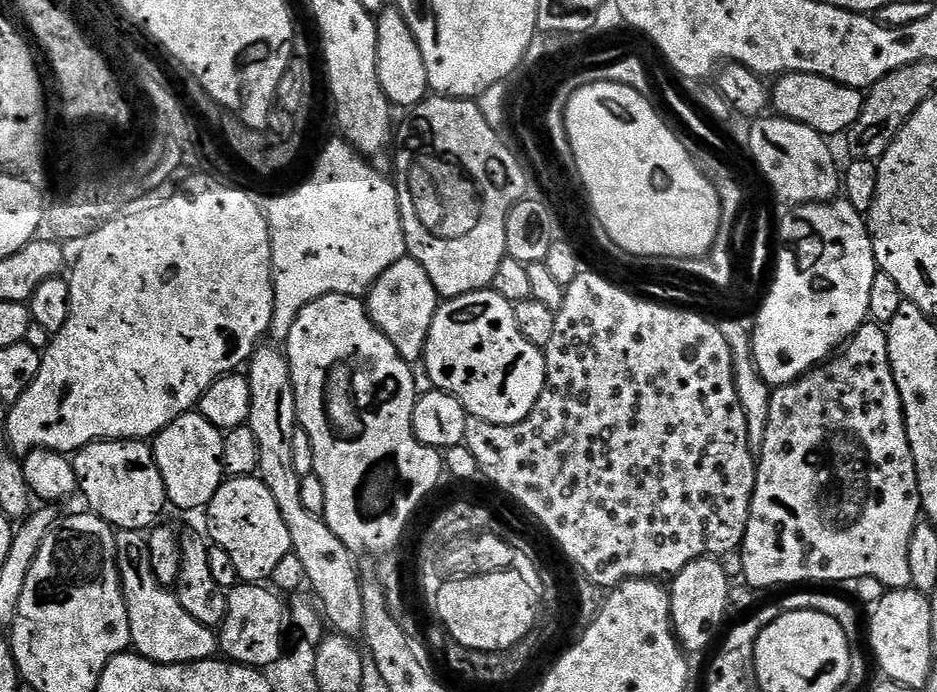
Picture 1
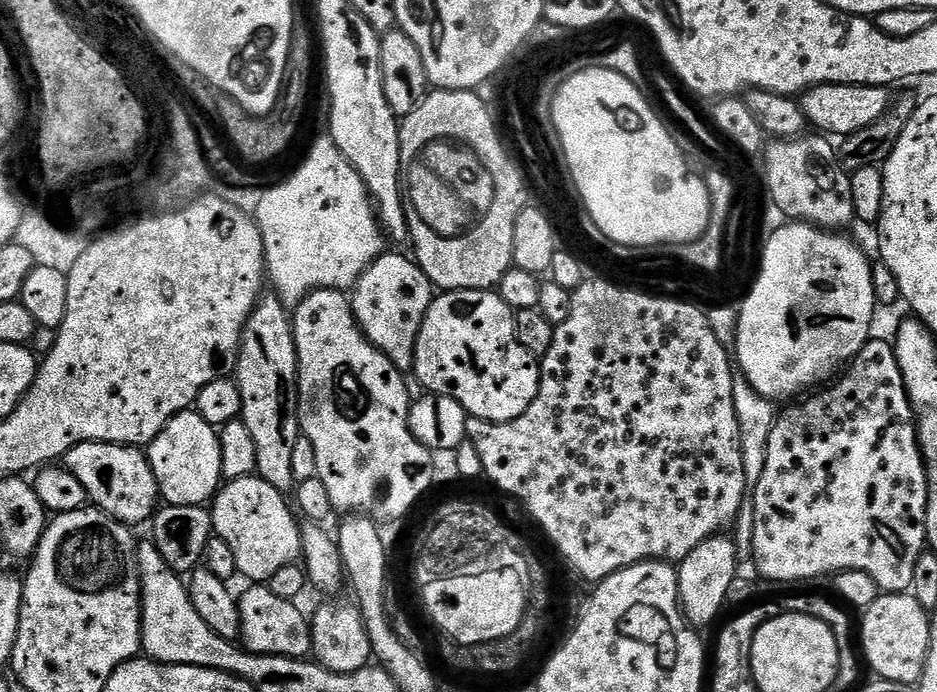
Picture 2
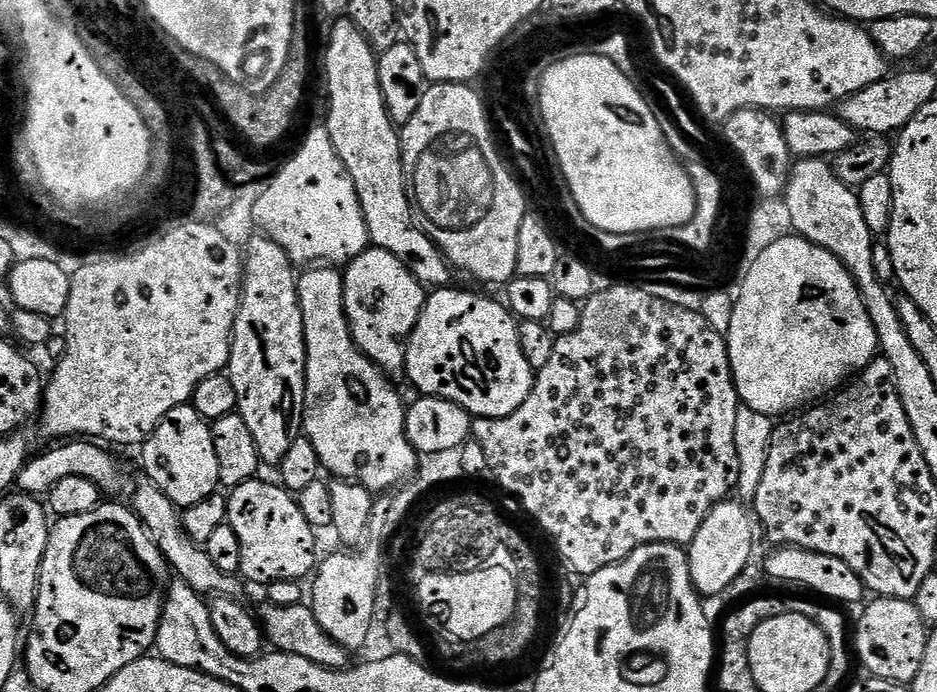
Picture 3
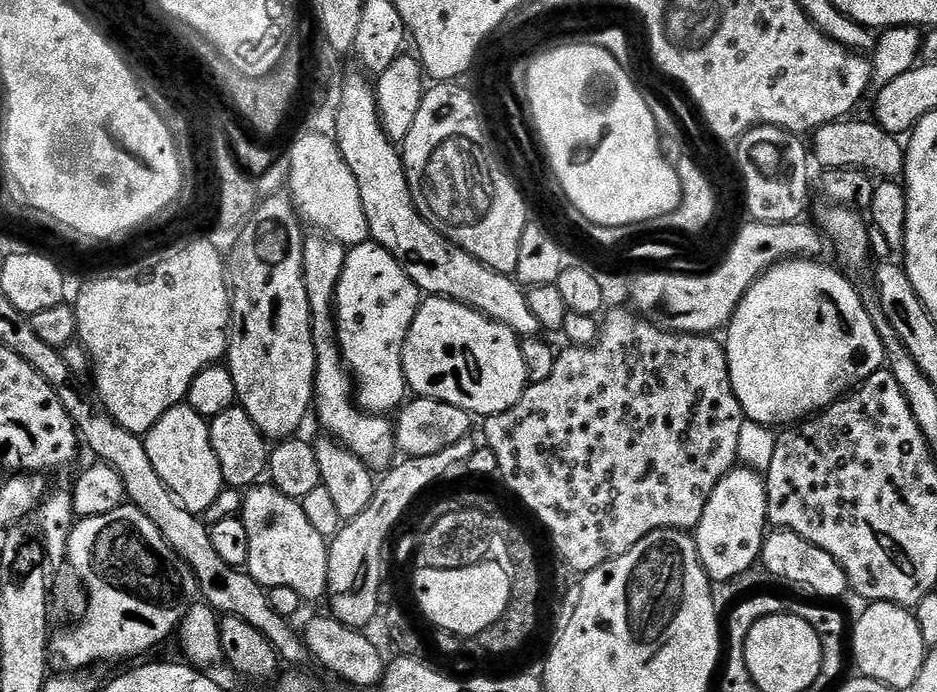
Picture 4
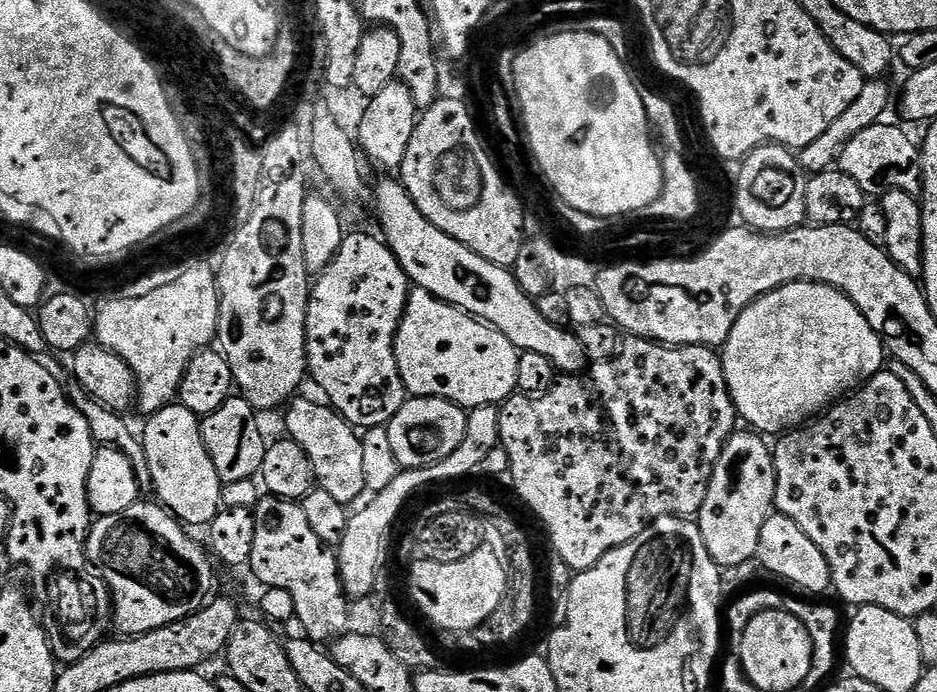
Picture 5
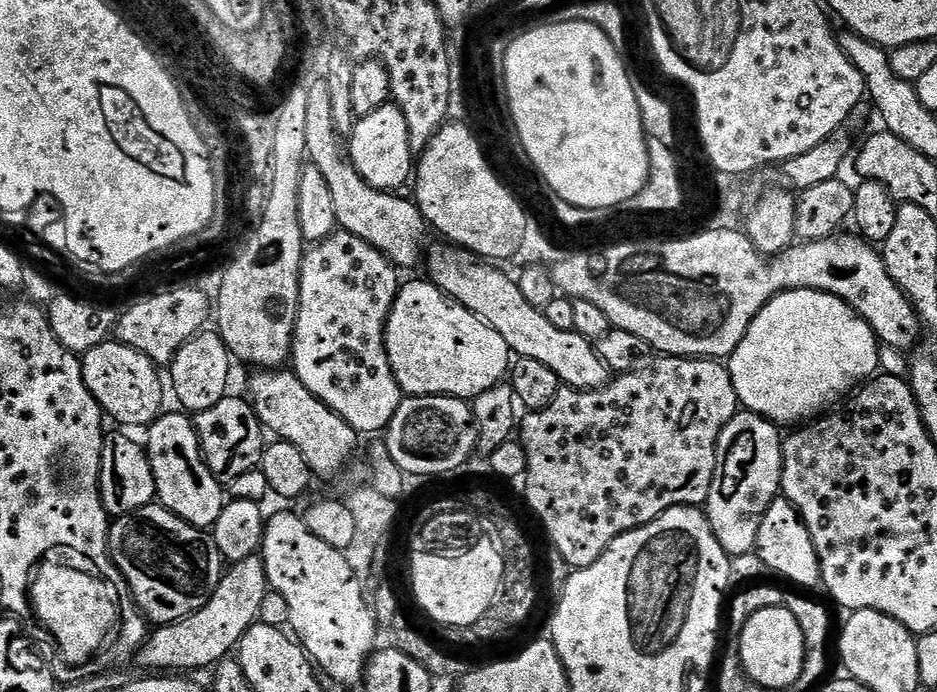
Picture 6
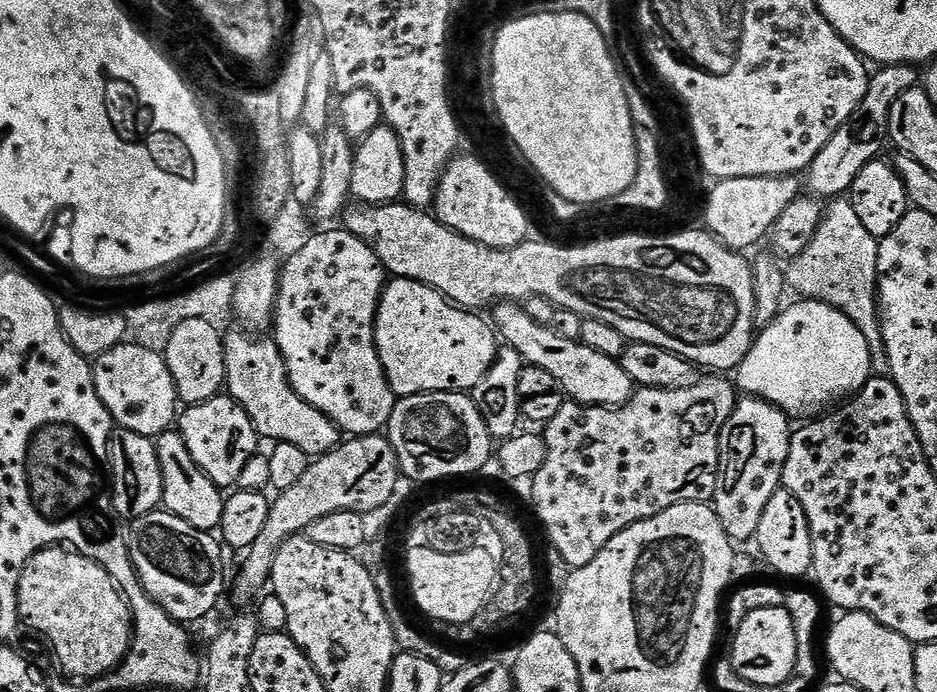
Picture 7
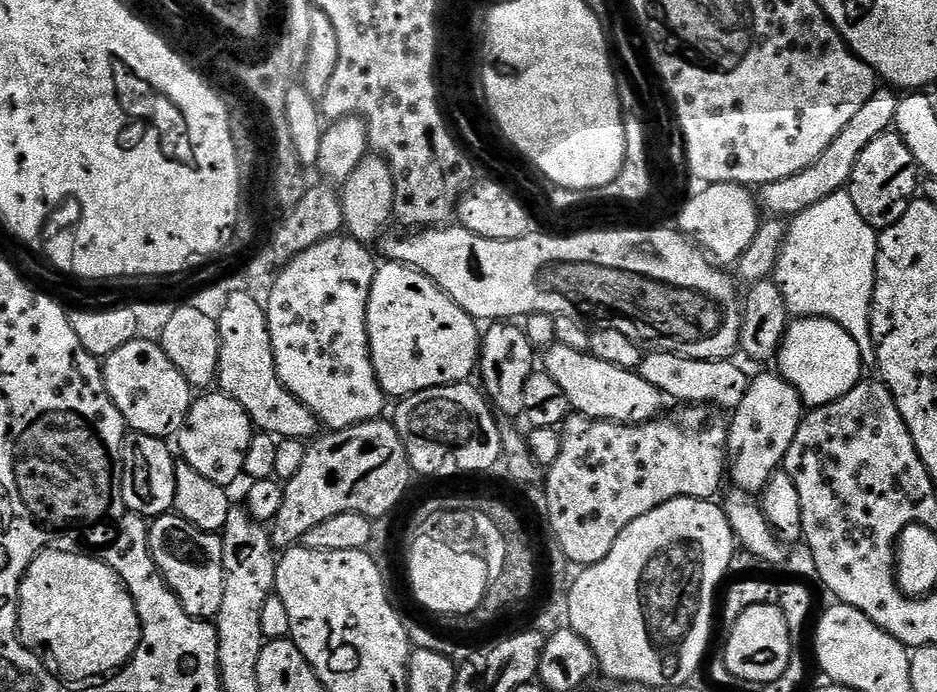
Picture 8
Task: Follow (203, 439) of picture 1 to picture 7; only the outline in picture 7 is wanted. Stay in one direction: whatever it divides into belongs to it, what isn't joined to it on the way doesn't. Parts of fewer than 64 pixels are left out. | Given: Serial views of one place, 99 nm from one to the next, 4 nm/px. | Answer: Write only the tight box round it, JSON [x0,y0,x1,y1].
[154,431,226,532]

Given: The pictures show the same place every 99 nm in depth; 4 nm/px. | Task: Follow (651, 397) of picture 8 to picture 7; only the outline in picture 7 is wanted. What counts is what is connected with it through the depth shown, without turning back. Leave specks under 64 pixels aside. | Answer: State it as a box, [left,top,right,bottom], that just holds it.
[491,302,634,408]

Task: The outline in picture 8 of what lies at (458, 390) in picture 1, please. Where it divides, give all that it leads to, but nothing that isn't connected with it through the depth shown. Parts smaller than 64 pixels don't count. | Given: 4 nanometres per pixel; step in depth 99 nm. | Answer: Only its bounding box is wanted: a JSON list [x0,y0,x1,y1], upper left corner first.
[366,262,482,398]

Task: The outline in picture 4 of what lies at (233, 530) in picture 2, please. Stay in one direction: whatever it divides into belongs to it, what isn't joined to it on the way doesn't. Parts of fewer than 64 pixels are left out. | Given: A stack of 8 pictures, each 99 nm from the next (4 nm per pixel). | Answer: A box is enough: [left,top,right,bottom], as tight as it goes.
[238,482,329,601]

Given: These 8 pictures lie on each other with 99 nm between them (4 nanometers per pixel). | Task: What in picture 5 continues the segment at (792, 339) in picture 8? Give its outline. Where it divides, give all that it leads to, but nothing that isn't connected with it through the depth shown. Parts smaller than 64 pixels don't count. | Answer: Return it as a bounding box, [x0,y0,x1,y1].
[722,280,886,434]

